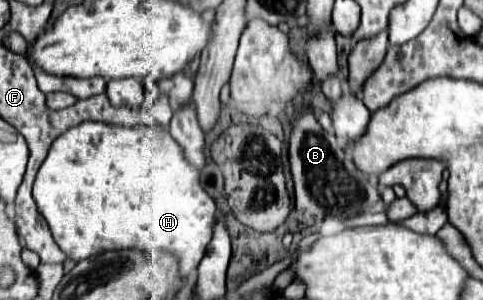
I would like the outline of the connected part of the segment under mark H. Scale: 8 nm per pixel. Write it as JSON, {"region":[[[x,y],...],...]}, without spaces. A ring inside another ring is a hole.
{"region":[[[81,122],[61,134],[49,148],[45,162],[33,184],[33,198],[37,212],[49,224],[57,246],[75,262],[85,260],[103,250],[163,248],[177,254],[181,260],[181,274],[189,278],[201,262],[211,240],[215,202],[199,184],[199,172],[193,172],[181,156],[179,144],[167,130],[147,126],[117,126],[107,122]]]}

